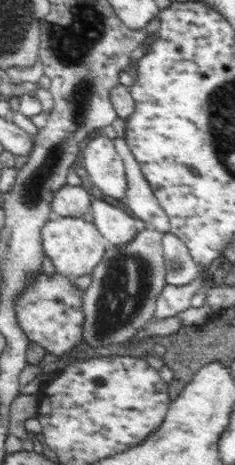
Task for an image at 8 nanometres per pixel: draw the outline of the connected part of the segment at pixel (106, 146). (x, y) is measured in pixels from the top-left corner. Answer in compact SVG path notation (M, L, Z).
M93 135L82 146L79 161L88 172L88 184L98 187L106 197L123 201L127 188L125 167L112 139Z

